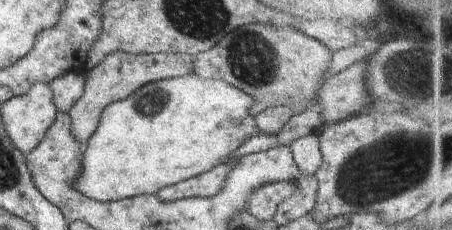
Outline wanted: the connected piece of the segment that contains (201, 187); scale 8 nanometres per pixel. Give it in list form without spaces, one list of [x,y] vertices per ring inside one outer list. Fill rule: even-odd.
[[[231,157],[230,161],[224,160],[221,164],[199,176],[181,181],[173,186],[159,190],[156,195],[165,202],[201,197],[204,199],[219,194],[226,185],[226,180],[231,170],[238,165],[239,160]]]

